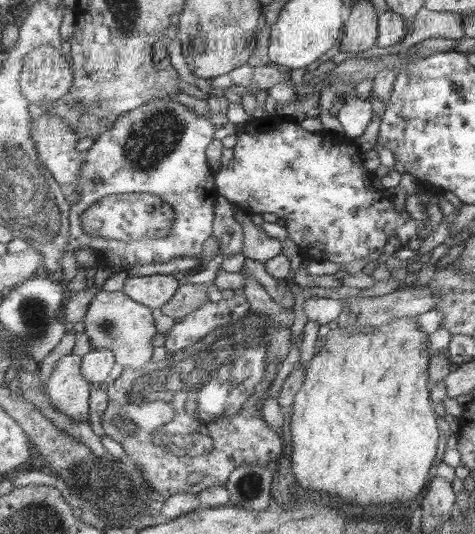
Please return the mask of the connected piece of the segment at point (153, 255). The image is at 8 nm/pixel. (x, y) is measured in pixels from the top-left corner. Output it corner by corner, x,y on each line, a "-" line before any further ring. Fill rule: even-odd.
158,97
149,104
120,117
114,127
98,136
92,147
85,152
87,158
80,170
80,178
74,182
71,189
78,194
78,200
73,204
68,216
71,228
66,251
92,248
96,252
99,265
112,267
116,272
128,272
141,264
170,262
172,258
178,256
198,259
204,250
206,240
214,234
216,200
221,195
216,190
216,172
206,162
206,150
216,138
216,129
216,124
212,123
210,118
194,114
181,99
176,100
172,97
-
118,193
156,194
164,198
164,202
168,202
176,210
176,222
172,225
172,233
162,237
144,237
130,241
96,237
86,233
83,225
84,212
102,198

